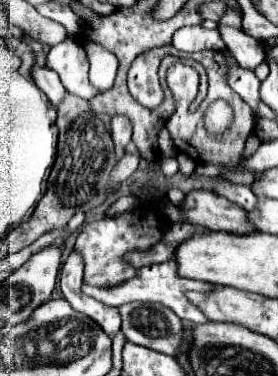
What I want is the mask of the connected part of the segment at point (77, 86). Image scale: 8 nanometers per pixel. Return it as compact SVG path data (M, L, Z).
M72 38L56 44L48 52L48 68L58 72L64 88L70 94L76 94L84 100L90 100L98 94L98 90L88 82L88 58L82 48Z

